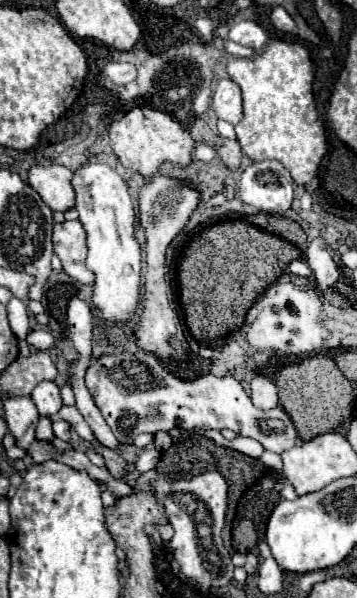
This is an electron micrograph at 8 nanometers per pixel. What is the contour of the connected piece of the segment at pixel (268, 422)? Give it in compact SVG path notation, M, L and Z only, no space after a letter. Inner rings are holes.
M146 352L102 354L92 360L86 370L86 388L122 444L132 444L132 438L140 432L172 430L180 424L186 430L230 428L236 434L258 440L266 450L276 454L294 448L298 442L290 416L282 408L274 408L270 412L258 410L236 378L218 378L208 374L186 382L172 376L152 354ZM124 418L128 418L128 424L122 424Z

